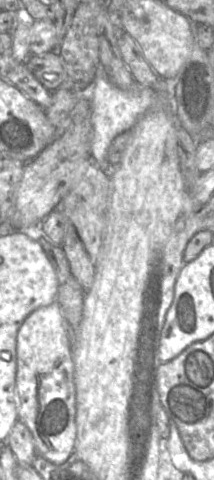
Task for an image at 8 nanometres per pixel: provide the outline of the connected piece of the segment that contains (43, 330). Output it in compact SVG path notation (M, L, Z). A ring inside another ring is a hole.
M57 301L25 318L17 332L16 356L18 420L31 432L37 454L62 464L74 452L76 390L71 345Z

